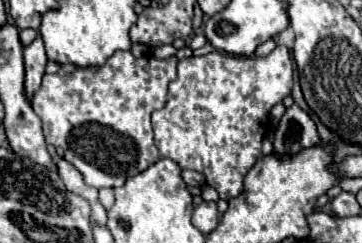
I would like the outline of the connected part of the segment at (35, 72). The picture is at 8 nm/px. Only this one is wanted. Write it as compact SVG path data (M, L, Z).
M37 36L29 46L25 46L23 58L25 58L25 90L27 90L27 96L31 98L33 92L41 86L41 78L47 66L47 54L45 54L41 36Z

